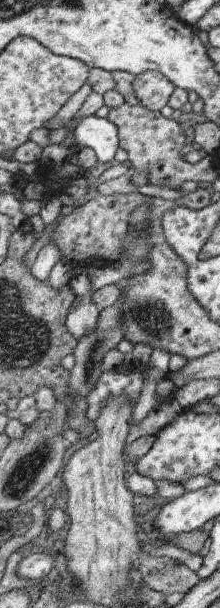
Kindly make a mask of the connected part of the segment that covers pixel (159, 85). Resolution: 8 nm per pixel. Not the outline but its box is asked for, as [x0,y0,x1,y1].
[133,70,175,111]

